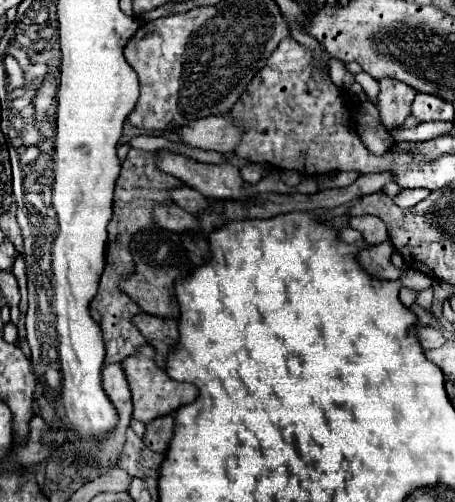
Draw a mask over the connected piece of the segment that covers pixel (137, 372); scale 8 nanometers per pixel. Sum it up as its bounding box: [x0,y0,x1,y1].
[124,345,198,423]

